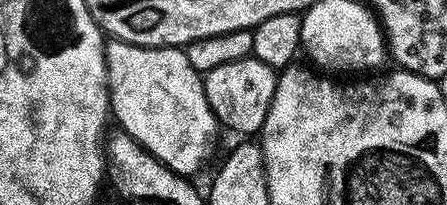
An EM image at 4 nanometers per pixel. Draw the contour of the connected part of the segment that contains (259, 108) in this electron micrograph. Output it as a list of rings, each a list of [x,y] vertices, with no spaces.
[[[254,55],[235,59],[235,63],[223,63],[223,67],[215,67],[204,74],[207,103],[224,128],[226,125],[237,133],[245,133],[241,135],[260,134],[265,128],[267,111],[271,111],[271,99],[275,99],[278,76],[276,68],[261,62]]]

